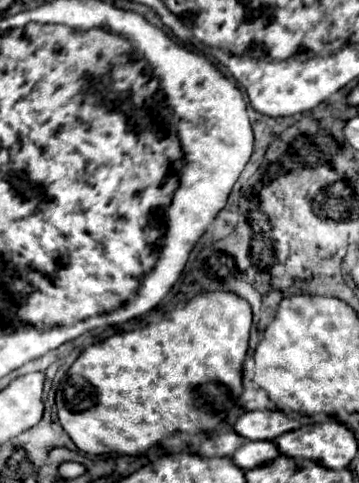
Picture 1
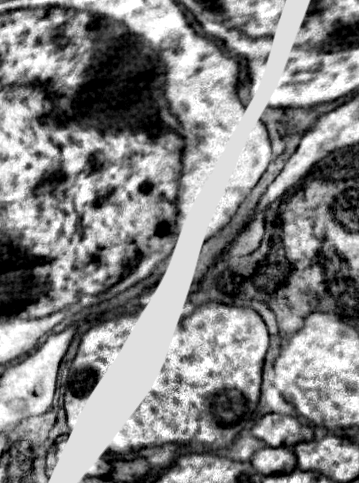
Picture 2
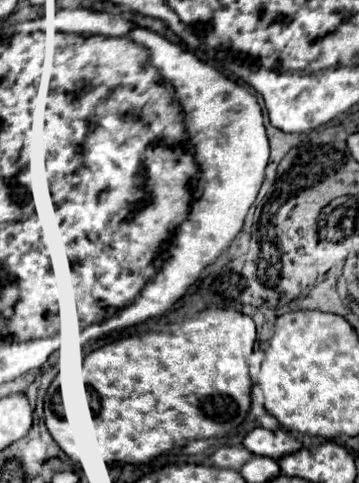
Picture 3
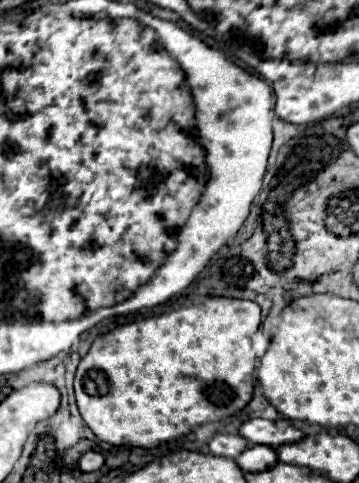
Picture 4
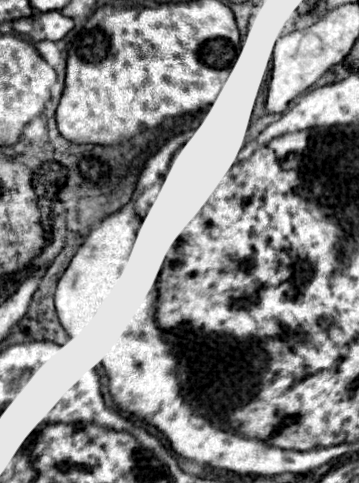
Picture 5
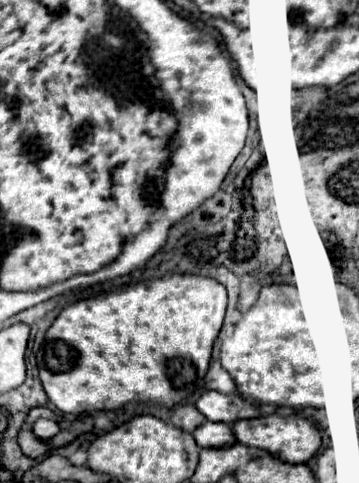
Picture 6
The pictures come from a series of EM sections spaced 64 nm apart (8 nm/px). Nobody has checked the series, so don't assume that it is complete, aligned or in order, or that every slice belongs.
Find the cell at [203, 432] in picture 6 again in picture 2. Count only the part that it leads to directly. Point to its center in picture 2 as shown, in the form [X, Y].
[268, 461]

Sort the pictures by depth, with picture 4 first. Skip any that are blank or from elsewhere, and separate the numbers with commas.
4, 3, 1, 6, 5, 2

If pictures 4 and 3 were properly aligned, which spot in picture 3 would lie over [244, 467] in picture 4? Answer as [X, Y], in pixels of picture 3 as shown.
[248, 480]

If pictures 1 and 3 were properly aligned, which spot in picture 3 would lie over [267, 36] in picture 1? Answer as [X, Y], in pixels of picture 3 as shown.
[282, 44]

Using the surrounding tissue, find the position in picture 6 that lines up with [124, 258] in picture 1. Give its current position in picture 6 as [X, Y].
[110, 222]

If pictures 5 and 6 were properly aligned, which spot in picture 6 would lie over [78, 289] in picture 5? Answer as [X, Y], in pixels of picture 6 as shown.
[224, 135]

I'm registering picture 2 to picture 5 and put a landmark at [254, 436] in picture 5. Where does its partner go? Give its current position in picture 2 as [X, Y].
[91, 16]

